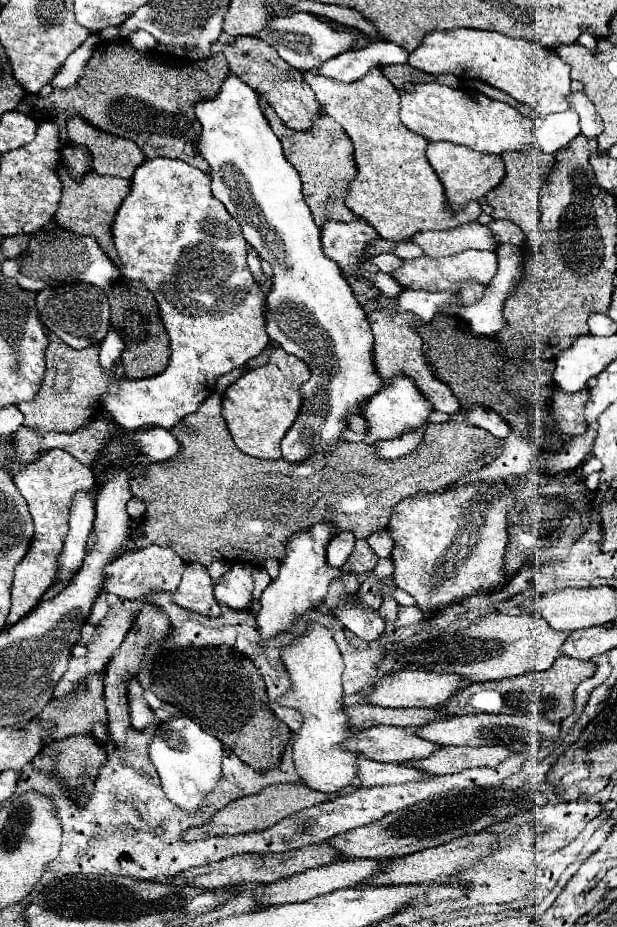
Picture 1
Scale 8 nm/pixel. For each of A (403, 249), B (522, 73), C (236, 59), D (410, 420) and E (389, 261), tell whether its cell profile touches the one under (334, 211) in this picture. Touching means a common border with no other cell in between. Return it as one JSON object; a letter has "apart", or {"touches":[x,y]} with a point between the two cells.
{"A":"apart","B":"apart","C":{"touches":[286,125]},"D":{"touches":[298,175]},"E":"apart"}

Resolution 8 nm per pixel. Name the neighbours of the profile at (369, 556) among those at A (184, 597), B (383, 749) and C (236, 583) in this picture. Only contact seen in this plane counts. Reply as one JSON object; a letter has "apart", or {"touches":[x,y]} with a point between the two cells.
{"A":"apart","B":"apart","C":"apart"}

